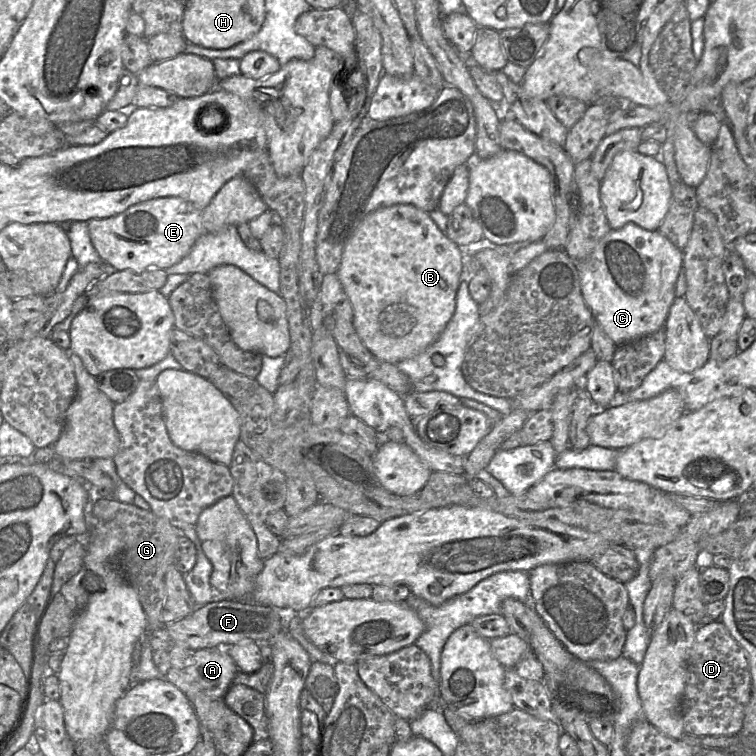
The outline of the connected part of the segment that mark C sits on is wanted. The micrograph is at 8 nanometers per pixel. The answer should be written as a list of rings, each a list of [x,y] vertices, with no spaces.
[[[634,223],[611,230],[584,260],[576,262],[583,299],[590,308],[595,323],[618,346],[653,334],[664,327],[670,307],[676,298],[675,287],[683,269],[683,253],[666,236],[648,231]]]

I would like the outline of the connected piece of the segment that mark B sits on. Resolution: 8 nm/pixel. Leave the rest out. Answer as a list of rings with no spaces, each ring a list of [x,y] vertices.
[[[396,204],[368,214],[348,239],[336,272],[353,309],[353,325],[378,359],[397,364],[425,351],[442,334],[456,308],[466,250],[442,232],[430,215],[411,204]]]

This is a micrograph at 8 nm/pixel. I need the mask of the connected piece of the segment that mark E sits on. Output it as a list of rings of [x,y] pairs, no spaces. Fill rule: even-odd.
[[[243,175],[229,180],[215,195],[210,204],[198,210],[190,202],[178,197],[163,197],[147,200],[130,206],[125,211],[108,218],[87,221],[89,235],[101,260],[110,270],[130,270],[142,273],[148,269],[168,269],[182,260],[204,233],[216,233],[228,226],[249,223],[268,210],[254,185]]]

